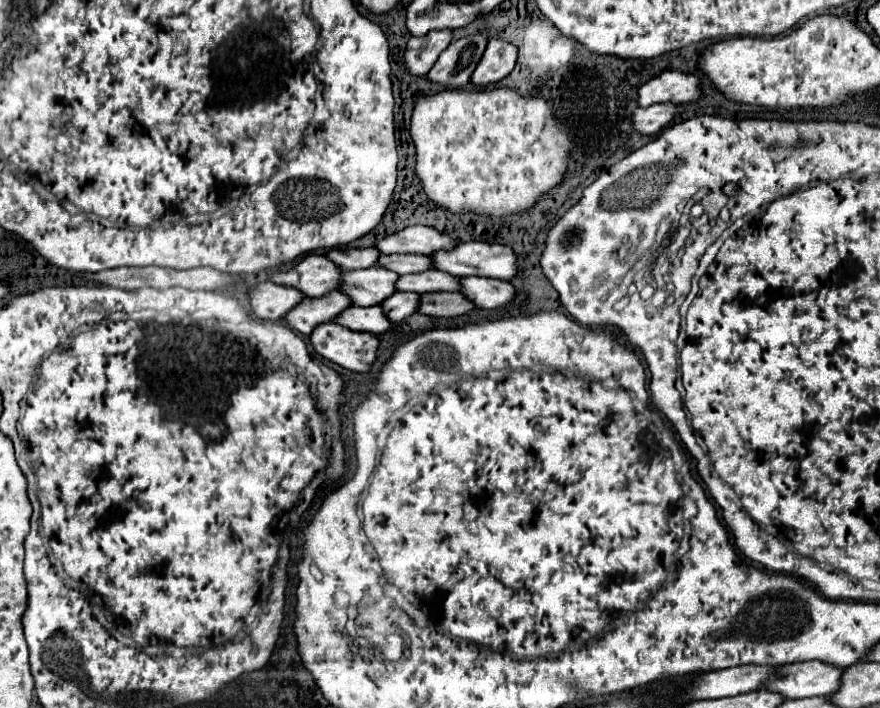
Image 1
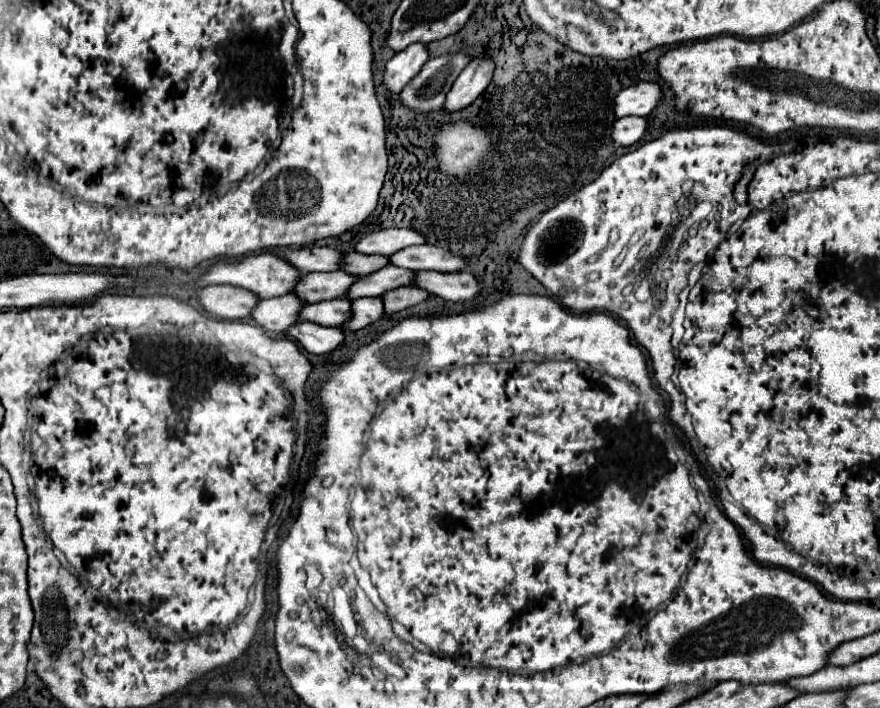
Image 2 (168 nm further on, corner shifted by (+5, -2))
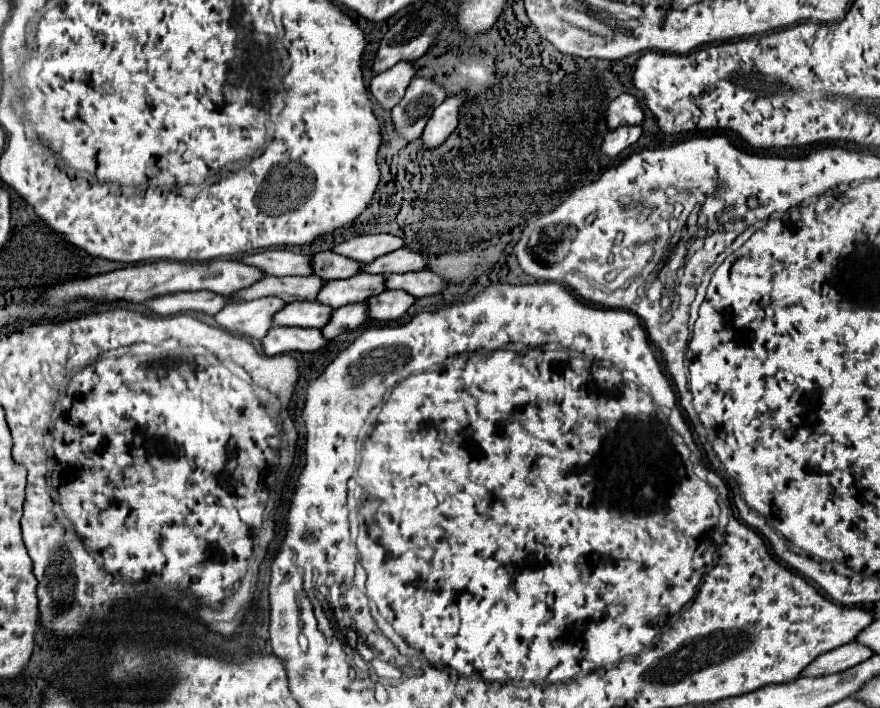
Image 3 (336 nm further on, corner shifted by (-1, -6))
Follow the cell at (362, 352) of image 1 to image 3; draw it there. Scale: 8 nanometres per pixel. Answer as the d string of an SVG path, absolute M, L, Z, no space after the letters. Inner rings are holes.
M273 326L267 338L261 340L267 356L287 354L287 352L315 352L327 344L323 334L315 328L289 328Z

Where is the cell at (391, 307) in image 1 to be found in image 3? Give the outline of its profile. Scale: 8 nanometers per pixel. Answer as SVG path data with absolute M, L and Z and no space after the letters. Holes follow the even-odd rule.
M363 302L347 304L347 306L331 312L331 320L323 326L321 334L323 334L323 338L333 340L335 336L339 336L343 332L361 326L365 320L367 320L367 306Z

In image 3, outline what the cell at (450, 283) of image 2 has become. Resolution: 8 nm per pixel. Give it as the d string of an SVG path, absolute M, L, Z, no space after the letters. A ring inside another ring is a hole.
M431 270L407 272L407 274L391 274L385 278L387 290L405 290L415 298L437 294L445 288L445 280Z

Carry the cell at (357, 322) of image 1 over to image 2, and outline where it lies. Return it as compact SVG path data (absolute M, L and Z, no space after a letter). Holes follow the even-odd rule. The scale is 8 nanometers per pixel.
M343 298L307 304L301 310L301 320L309 320L319 326L331 326L331 328L343 328L343 324L349 322L349 316L351 316L351 300Z

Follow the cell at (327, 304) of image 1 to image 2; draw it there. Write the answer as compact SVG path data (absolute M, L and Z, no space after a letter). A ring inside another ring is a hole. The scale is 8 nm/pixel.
M285 294L279 298L261 300L251 316L269 332L285 332L299 322L297 312L301 312L301 308L305 308L305 300L297 300L293 294Z

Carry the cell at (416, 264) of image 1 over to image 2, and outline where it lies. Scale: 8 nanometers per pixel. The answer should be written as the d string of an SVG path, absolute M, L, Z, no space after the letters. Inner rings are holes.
M349 252L343 256L343 270L357 276L367 276L369 272L377 272L381 268L389 266L387 256L365 256L359 252Z

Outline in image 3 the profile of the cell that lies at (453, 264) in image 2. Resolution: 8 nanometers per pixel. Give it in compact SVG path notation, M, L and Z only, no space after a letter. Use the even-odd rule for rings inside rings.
M399 248L395 252L389 252L387 256L379 256L379 260L373 260L363 266L363 272L369 274L393 274L393 272L417 272L425 268L425 258L409 248Z

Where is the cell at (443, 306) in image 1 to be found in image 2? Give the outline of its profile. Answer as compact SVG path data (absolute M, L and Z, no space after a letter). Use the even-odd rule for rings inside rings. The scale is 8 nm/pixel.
M409 286L409 288L395 288L393 292L385 292L383 302L385 302L385 314L395 314L401 312L405 308L411 308L419 302L425 302L429 298L429 294L417 286Z

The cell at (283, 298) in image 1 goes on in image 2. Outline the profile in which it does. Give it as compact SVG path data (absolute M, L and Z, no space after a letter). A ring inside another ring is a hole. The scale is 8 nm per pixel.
M227 284L205 286L203 290L199 290L199 298L207 312L225 320L249 318L259 302L259 296L255 292Z

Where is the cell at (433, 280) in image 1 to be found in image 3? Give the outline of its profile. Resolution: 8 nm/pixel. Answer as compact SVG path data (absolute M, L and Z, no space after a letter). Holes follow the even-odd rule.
M359 272L343 280L329 280L319 290L317 302L327 304L331 308L341 308L345 304L355 304L355 302L367 302L371 296L377 296L385 290L383 282L385 276L375 276L365 272Z

